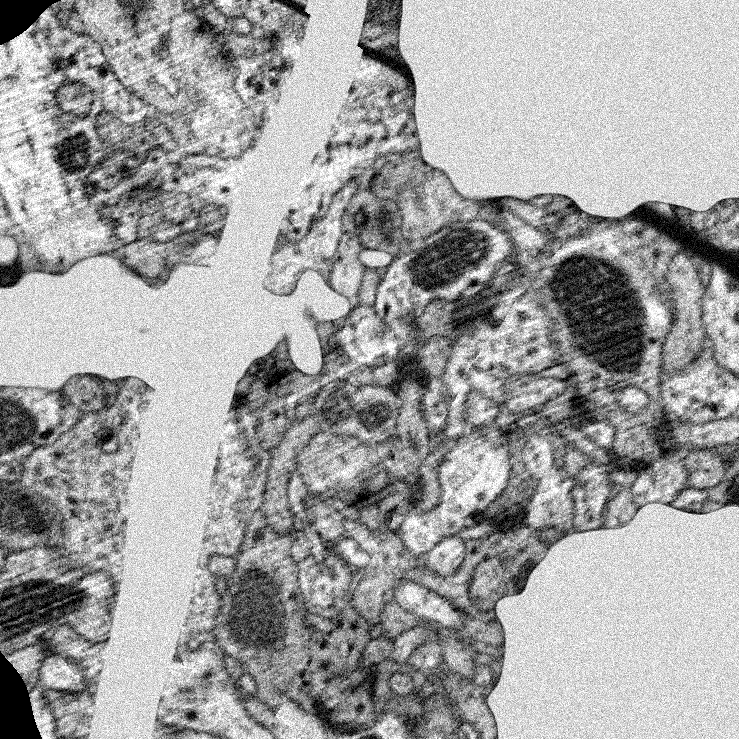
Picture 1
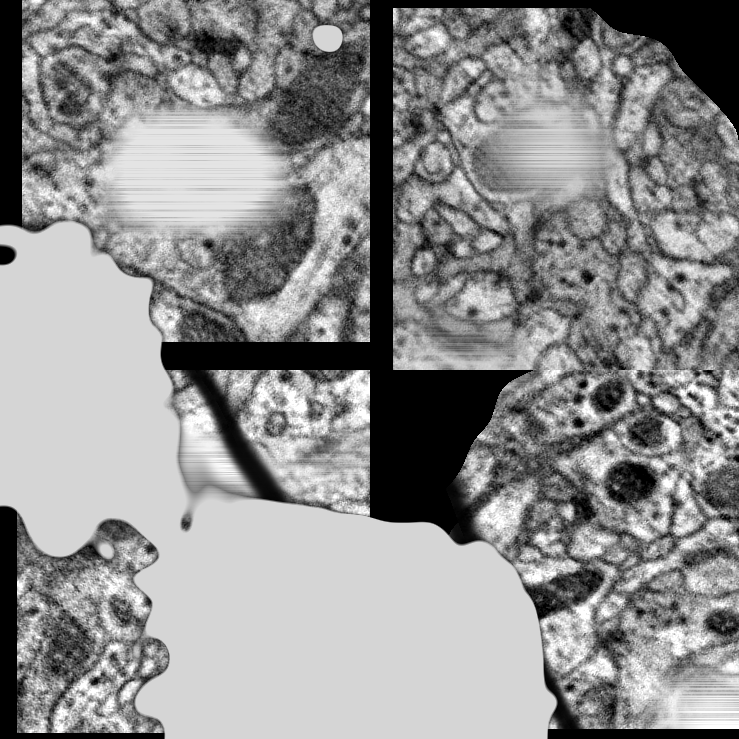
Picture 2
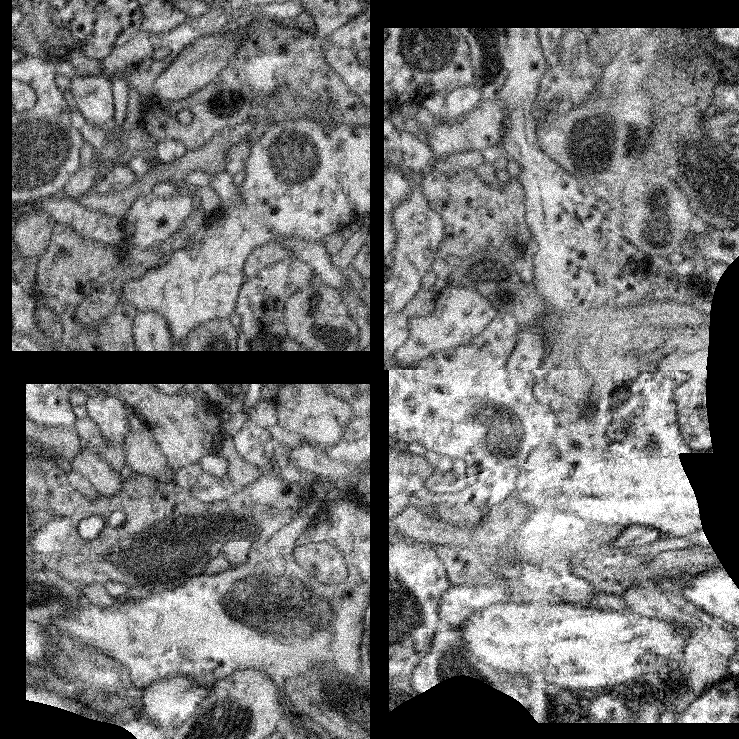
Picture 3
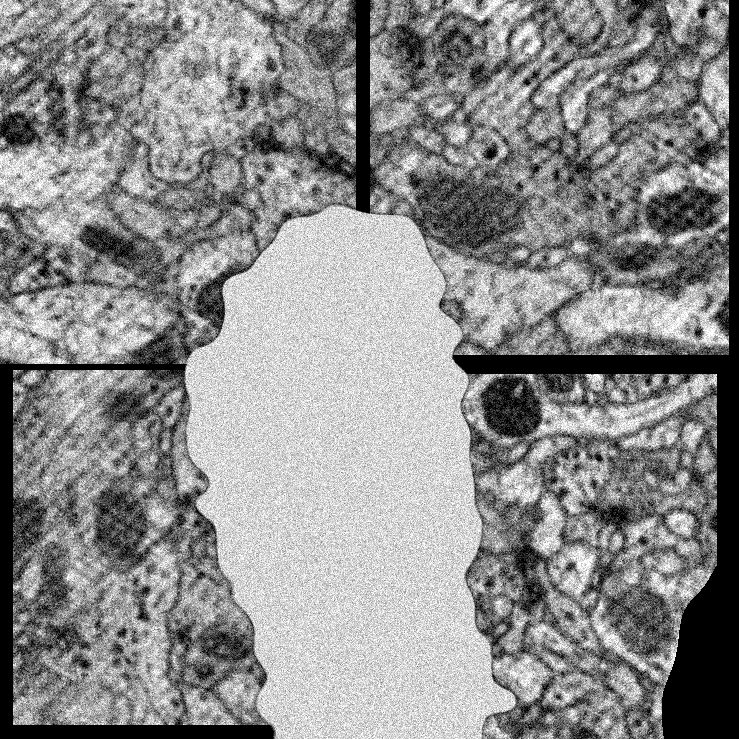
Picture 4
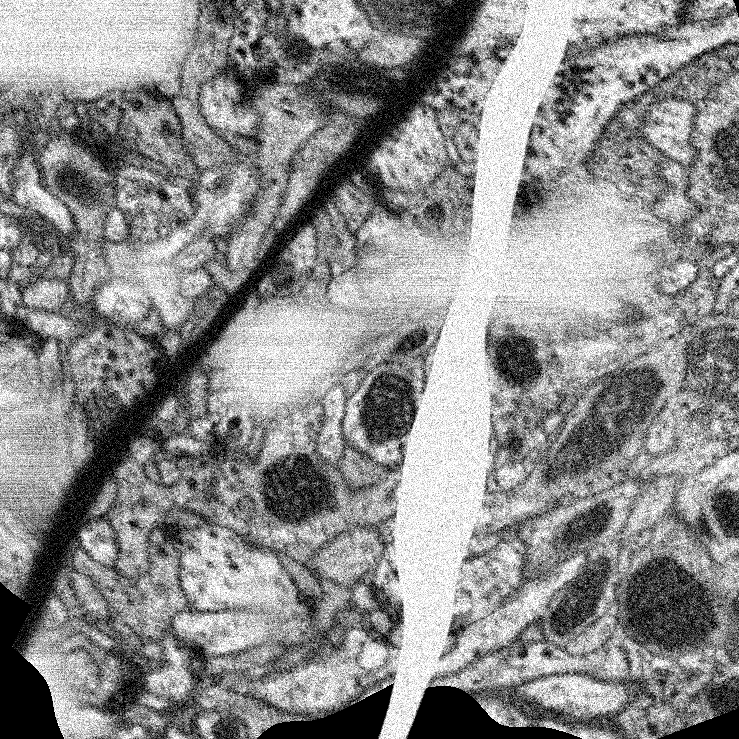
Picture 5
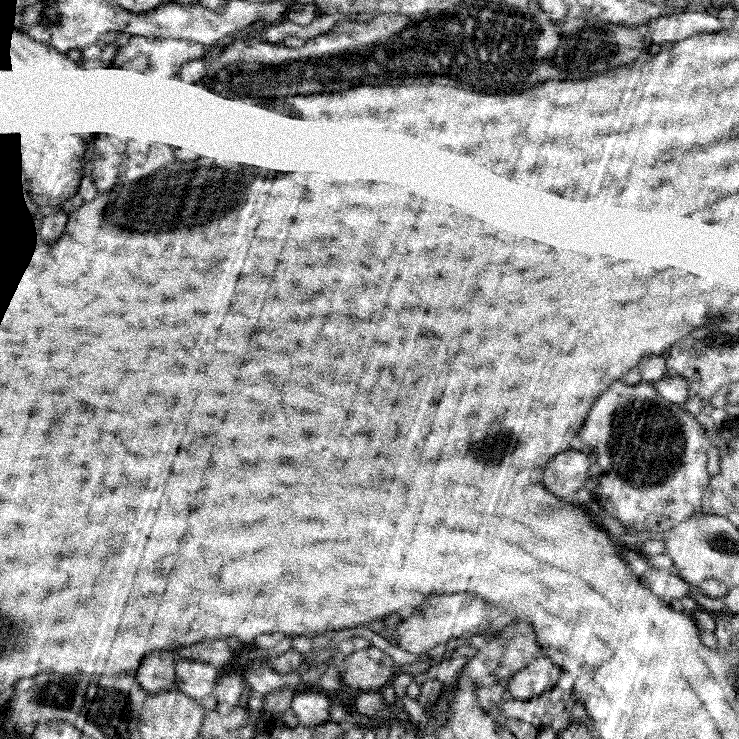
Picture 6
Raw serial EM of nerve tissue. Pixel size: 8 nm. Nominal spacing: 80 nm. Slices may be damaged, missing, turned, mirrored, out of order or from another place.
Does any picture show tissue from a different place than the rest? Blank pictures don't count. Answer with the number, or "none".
6

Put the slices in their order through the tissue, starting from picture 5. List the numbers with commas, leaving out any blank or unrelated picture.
5, 1, 4, 3, 2

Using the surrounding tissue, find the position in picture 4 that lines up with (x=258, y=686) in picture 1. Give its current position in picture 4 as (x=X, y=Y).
(x=530, y=247)

